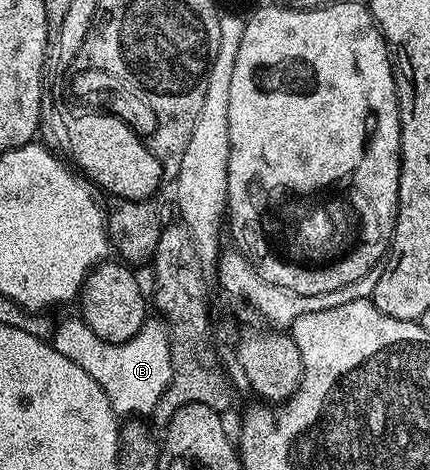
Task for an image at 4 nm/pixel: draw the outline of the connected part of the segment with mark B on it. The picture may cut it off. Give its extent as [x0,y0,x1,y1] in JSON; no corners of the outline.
[51,315,173,419]

